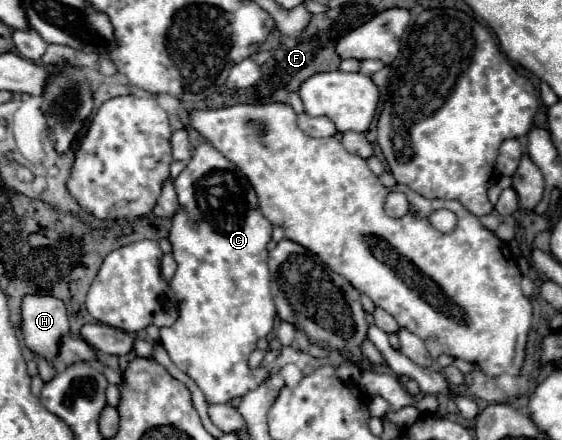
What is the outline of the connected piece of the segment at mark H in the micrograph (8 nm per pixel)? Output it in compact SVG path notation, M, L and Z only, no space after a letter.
M23 296L21 332L27 348L51 360L57 354L61 336L69 332L65 304L61 304L55 296Z

